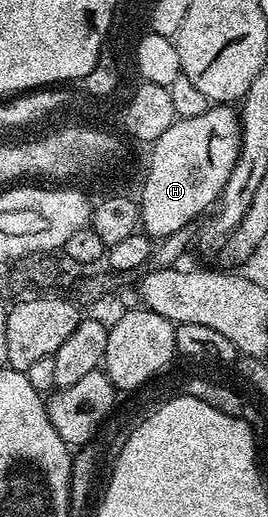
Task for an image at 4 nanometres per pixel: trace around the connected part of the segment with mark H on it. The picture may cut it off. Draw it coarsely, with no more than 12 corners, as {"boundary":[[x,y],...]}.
{"boundary":[[229,106],[148,149],[140,227],[160,242],[221,198],[241,149]]}

